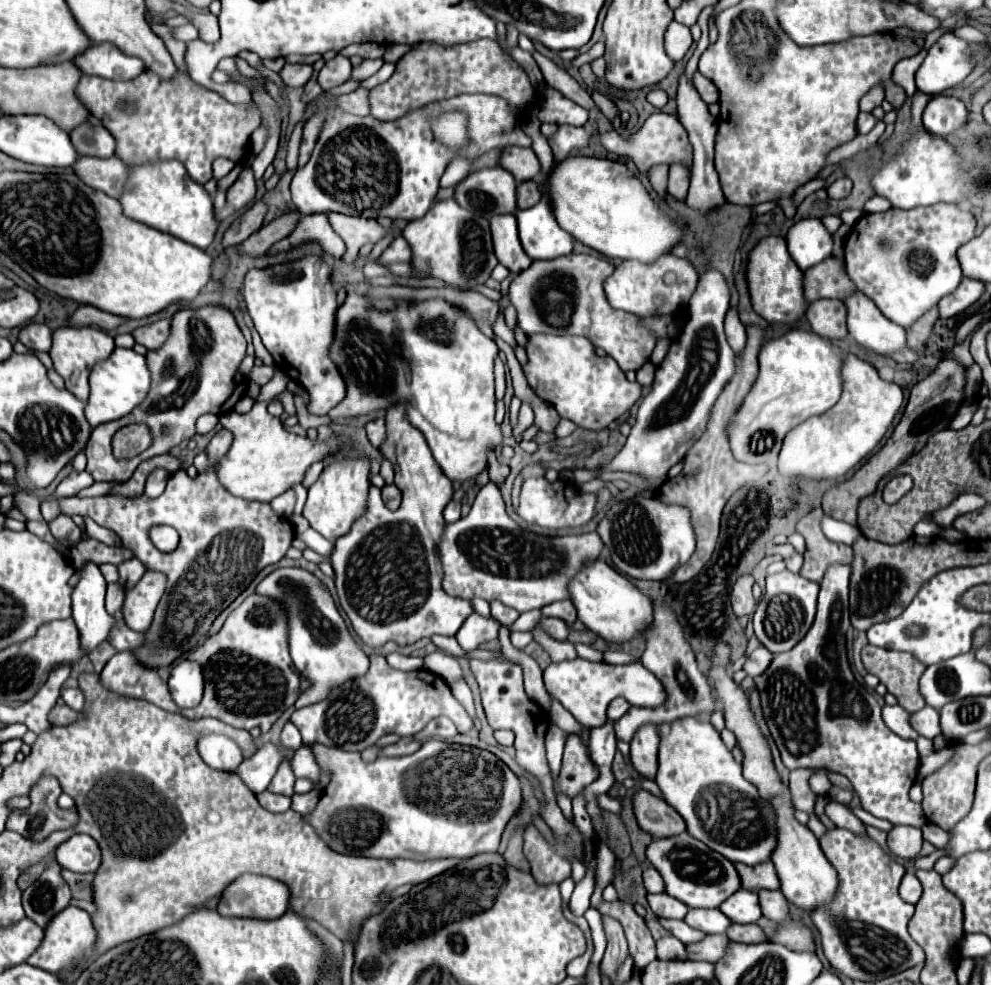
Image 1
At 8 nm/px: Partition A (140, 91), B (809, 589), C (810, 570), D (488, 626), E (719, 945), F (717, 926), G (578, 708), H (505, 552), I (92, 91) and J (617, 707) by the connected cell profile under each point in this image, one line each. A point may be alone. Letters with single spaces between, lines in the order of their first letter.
A I
B
C
D
E
F
G
H
J

